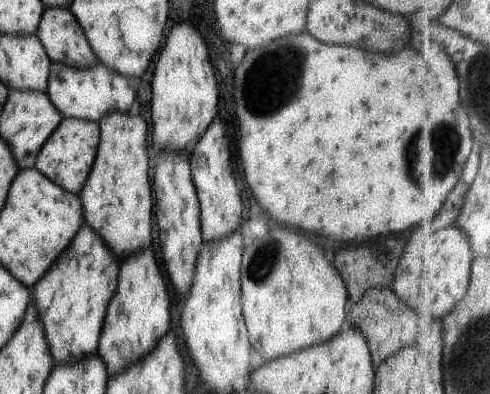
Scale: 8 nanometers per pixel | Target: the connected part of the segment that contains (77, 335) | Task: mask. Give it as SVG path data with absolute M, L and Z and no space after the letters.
M82 225L70 247L64 249L48 273L34 285L34 301L56 361L82 359L86 353L94 351L94 347L98 347L106 307L116 293L118 267L120 259L112 255L104 239L88 225Z

